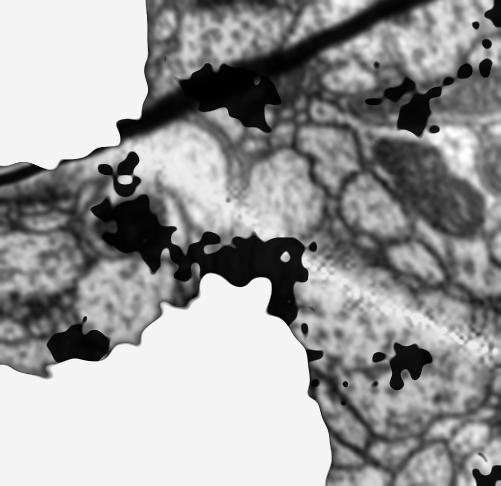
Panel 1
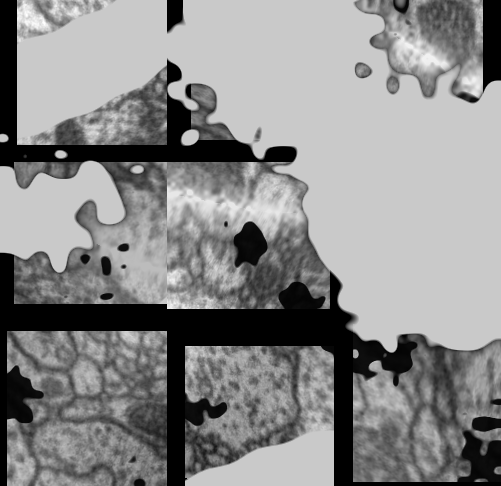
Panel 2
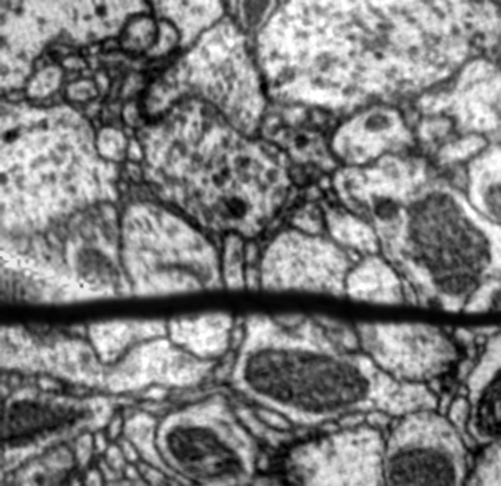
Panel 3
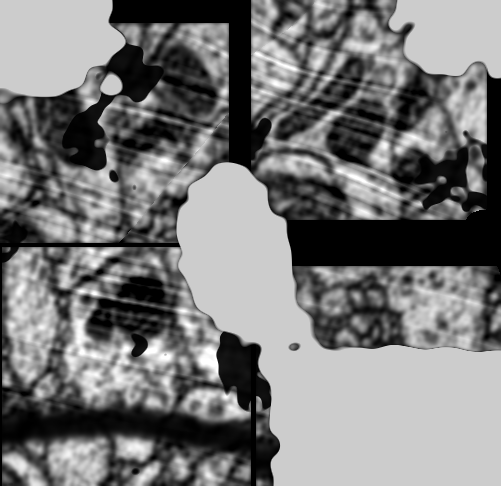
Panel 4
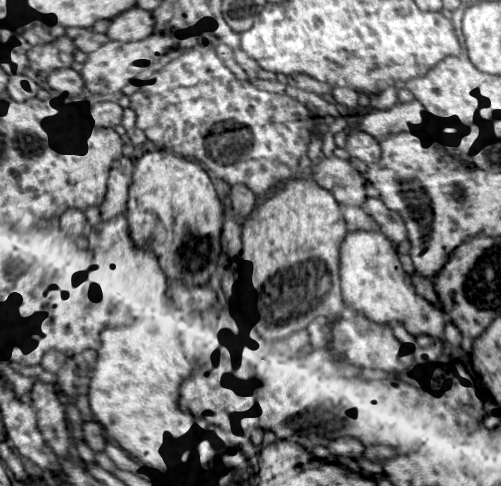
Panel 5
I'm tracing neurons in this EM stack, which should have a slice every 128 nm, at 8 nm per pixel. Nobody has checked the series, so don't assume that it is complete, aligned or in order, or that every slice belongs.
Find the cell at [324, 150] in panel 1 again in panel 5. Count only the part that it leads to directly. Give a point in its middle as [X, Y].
[392, 226]

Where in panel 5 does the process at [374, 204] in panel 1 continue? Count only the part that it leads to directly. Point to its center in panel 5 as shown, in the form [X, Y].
[371, 277]

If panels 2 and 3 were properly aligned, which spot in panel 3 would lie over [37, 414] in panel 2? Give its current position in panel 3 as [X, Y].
[182, 379]

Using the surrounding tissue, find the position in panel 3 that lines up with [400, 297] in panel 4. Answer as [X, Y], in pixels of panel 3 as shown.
[61, 26]

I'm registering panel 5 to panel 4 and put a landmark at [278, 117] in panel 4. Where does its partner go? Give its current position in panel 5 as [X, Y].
[417, 264]

